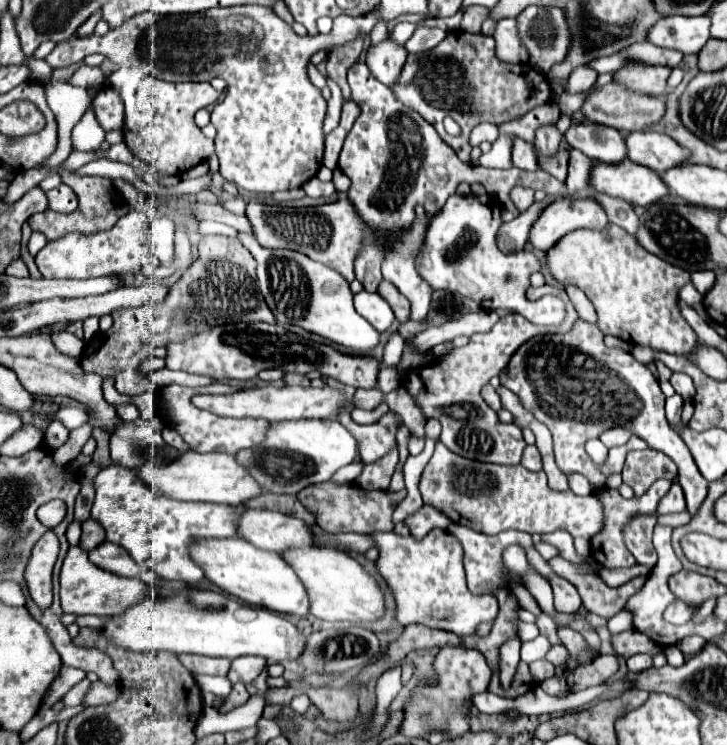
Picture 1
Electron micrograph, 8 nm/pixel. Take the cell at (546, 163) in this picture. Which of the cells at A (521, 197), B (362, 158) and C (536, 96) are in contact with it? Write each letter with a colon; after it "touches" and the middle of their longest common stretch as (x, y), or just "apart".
A: apart
B: touches (551, 175)
C: apart

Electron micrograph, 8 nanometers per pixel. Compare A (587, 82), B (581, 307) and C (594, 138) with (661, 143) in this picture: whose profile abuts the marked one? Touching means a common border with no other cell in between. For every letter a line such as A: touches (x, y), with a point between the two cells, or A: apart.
A: apart
B: apart
C: touches (625, 145)

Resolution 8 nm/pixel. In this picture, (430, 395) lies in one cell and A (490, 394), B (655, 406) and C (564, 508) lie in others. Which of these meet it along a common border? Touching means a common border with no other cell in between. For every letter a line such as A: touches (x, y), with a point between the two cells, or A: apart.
A: touches (485, 400)
B: touches (523, 344)
C: touches (475, 459)

